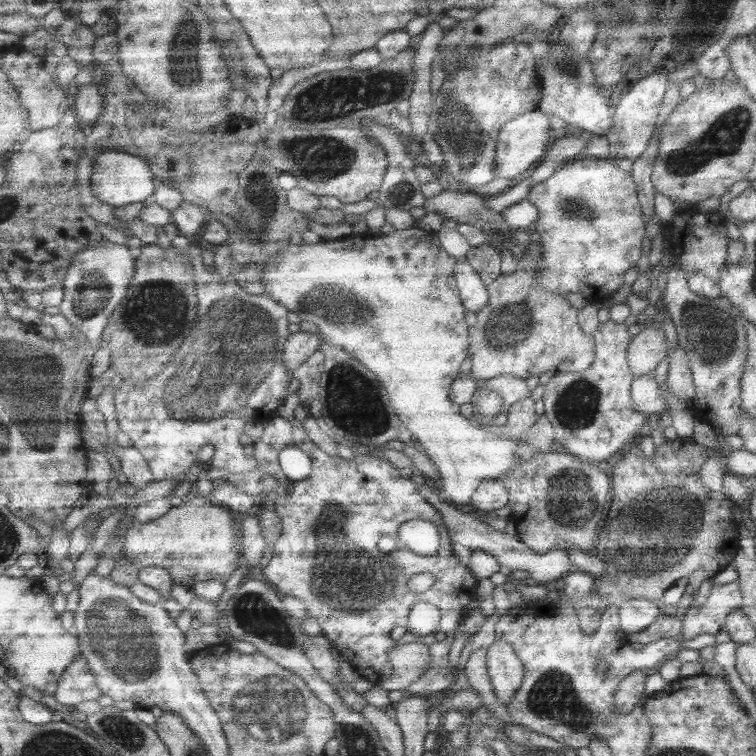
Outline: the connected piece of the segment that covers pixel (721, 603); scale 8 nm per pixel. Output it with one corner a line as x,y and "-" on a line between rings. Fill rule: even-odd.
737,582
713,586
701,608
691,604
685,612
681,620
681,638
687,642
701,634
709,634
715,636
715,646
731,642
725,630
725,618
735,610
741,610
741,594

